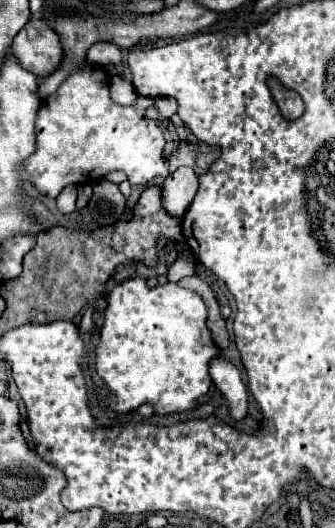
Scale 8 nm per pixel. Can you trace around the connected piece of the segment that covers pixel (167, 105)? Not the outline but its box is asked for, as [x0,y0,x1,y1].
[154,97,178,119]

